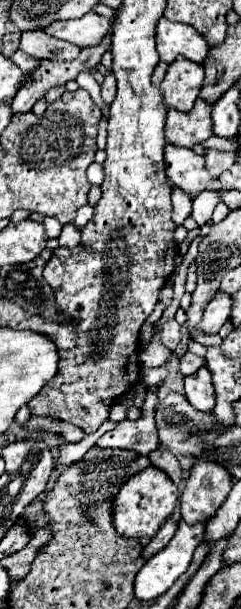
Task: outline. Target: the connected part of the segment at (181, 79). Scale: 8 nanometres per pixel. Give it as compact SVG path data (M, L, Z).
M177 58L169 66L163 82L159 84L163 104L167 108L189 112L199 96L201 84L203 84L203 66L187 58Z

